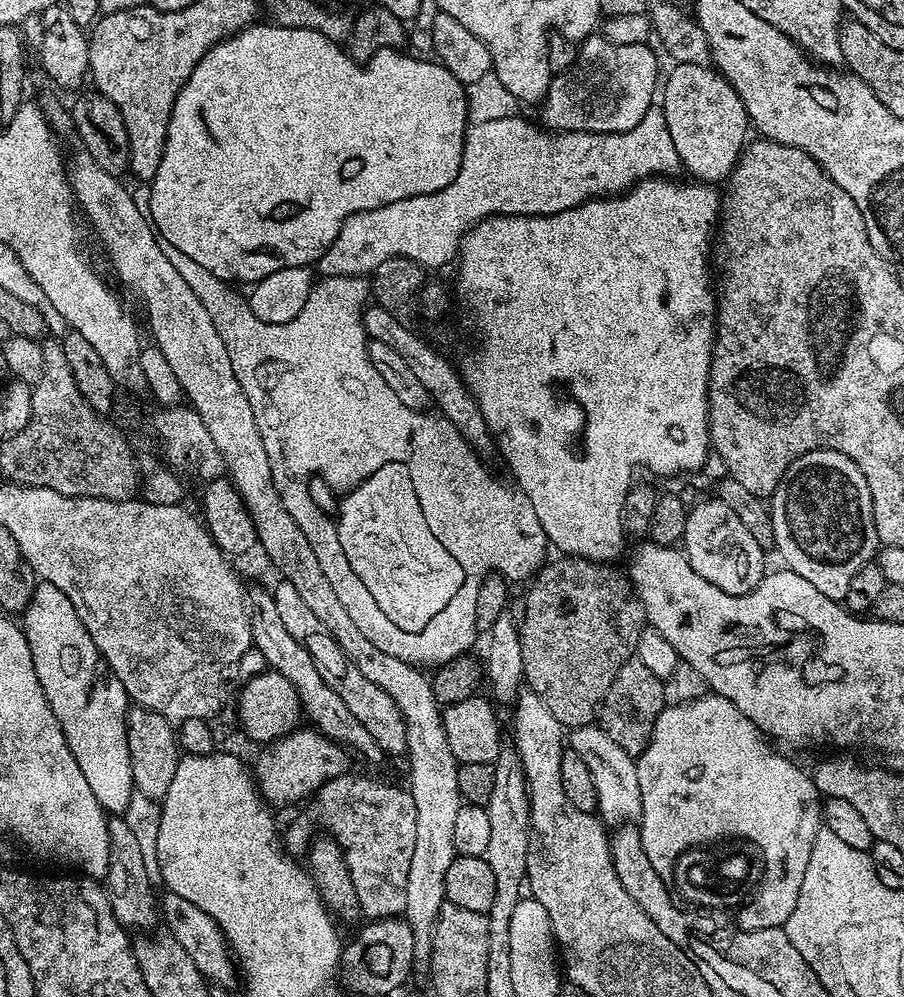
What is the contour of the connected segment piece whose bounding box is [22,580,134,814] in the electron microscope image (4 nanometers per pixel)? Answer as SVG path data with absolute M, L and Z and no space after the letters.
M45 580L37 583L32 602L22 613L22 627L26 642L30 646L30 658L34 662L38 682L42 682L46 702L50 702L50 710L54 710L54 718L58 718L62 726L70 746L70 754L74 754L74 762L78 762L78 770L82 770L90 790L94 790L94 798L98 798L105 813L125 813L134 793L134 785L130 746L126 738L130 701L122 682L118 682L114 673L108 670L107 662L100 659L100 651L94 646L94 638L90 638L86 626L82 626L78 610L74 610L70 598L66 598L66 594L58 590L58 586Z

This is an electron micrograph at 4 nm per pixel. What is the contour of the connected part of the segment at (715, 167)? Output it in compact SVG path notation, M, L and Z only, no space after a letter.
M676 64L673 69L668 81L665 84L663 81L662 84L662 96L664 92L662 107L666 118L666 130L670 130L670 138L674 141L674 150L678 150L683 171L688 171L693 181L703 182L709 186L715 185L717 183L715 180L727 181L749 139L750 121L742 98L734 85L724 79L715 67L708 64Z

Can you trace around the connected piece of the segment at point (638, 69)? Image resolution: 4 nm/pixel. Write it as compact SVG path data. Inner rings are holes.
M602 34L589 36L578 48L582 62L567 72L553 75L552 85L538 108L539 123L552 134L634 130L646 110L653 107L652 95L658 92L656 75L660 64L648 47L647 43L611 44Z

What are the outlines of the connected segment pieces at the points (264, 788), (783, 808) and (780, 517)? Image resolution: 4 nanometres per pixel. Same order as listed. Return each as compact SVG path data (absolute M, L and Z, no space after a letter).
M297 727L295 732L281 736L275 741L270 748L272 756L262 757L260 765L256 768L255 775L258 777L260 794L269 805L296 804L308 795L309 799L319 792L326 781L333 780L335 776L345 775L345 749L329 740L323 732L304 727Z
M707 694L700 700L691 701L689 704L665 706L660 711L660 717L654 722L654 730L646 750L636 760L638 790L642 790L642 814L638 821L640 837L642 846L646 850L646 858L650 858L650 866L654 866L654 870L658 870L660 876L668 876L672 856L676 856L680 848L688 848L688 844L696 844L696 840L712 840L712 836L728 836L728 832L742 832L742 834L752 836L752 840L760 840L760 844L764 844L764 852L768 852L768 880L762 881L760 900L756 900L756 904L745 903L735 913L735 916L737 915L735 927L750 932L762 928L779 928L787 925L788 919L792 920L795 917L794 906L798 903L802 878L805 877L806 866L809 865L810 850L814 850L814 838L820 833L822 827L822 796L816 791L816 783L812 781L811 775L807 771L804 773L794 761L787 760L782 753L775 752L771 746L773 747L762 735L760 729L755 728L726 698Z
M815 448L814 451L808 452L805 456L798 457L786 470L786 474L770 497L770 511L772 513L772 525L774 526L774 538L776 539L774 548L775 551L780 551L781 558L788 563L785 564L787 571L806 578L806 582L810 582L810 586L814 586L817 590L822 590L822 594L826 594L826 598L837 602L843 601L846 589L850 586L850 578L854 578L854 574L858 574L858 570L862 570L862 566L873 563L878 552L876 527L874 526L870 503L870 486L866 486L866 478L862 478L862 470L858 470L858 466L854 466L854 462L850 462L850 458L846 458L846 454L835 452L829 448Z

